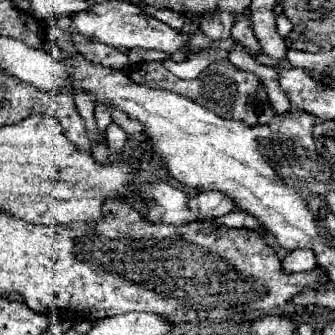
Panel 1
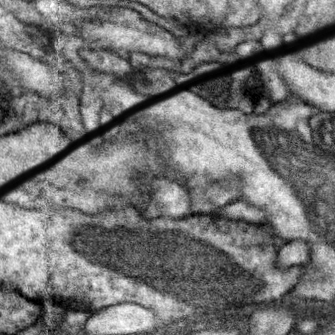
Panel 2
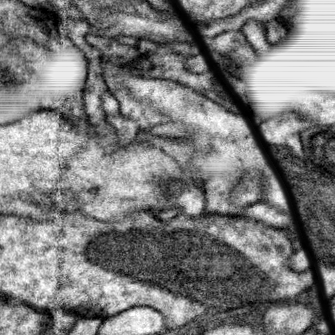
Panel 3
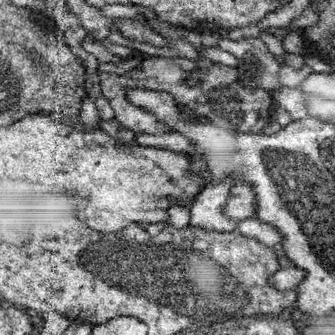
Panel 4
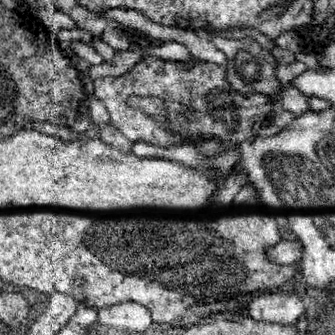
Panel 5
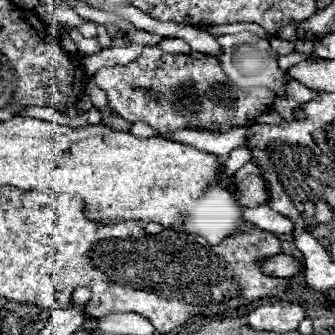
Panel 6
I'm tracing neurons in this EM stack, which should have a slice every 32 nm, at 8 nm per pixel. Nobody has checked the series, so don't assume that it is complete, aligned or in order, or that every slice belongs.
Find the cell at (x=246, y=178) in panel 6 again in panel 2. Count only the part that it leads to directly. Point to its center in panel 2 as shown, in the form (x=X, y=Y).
(x=220, y=194)

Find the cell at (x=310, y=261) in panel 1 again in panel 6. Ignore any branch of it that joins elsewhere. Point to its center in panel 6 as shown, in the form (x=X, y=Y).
(x=284, y=266)

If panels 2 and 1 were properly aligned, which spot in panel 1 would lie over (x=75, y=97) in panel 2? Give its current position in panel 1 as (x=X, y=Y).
(x=70, y=87)

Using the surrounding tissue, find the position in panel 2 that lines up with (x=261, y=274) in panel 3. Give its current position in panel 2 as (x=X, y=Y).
(x=246, y=274)

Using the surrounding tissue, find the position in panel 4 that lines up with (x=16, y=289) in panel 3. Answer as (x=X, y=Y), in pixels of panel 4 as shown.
(x=10, y=290)

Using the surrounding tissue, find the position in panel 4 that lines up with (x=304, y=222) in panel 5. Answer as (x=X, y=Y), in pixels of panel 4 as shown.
(x=304, y=250)

